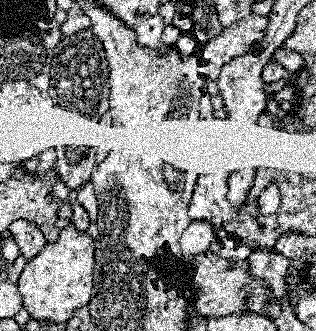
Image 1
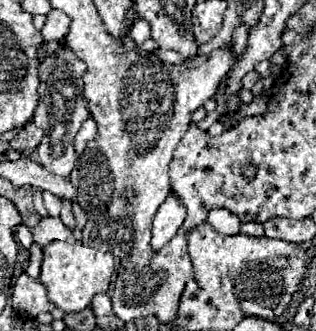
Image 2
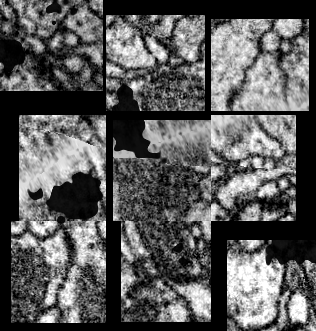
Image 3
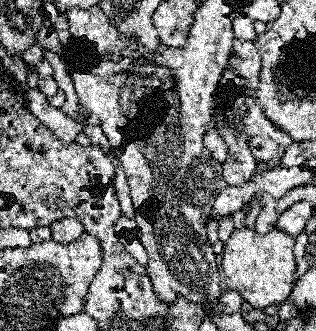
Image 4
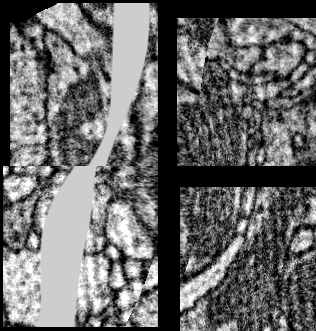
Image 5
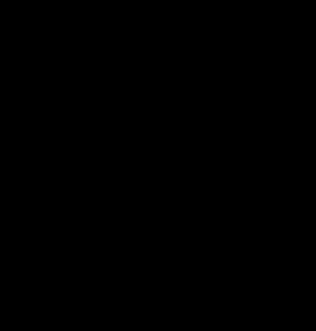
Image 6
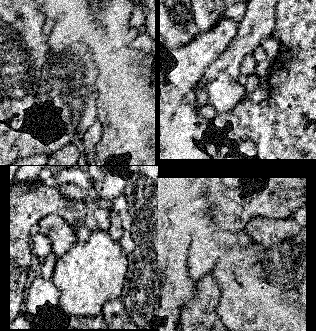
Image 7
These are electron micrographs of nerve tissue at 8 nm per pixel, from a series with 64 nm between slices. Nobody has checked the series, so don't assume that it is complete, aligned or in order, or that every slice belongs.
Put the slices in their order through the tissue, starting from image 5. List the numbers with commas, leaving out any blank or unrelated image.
5, 3, 4, 2, 7, 1

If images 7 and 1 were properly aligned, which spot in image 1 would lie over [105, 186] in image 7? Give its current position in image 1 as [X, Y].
[72, 184]

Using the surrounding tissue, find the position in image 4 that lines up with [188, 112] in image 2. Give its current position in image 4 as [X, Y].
[108, 119]

